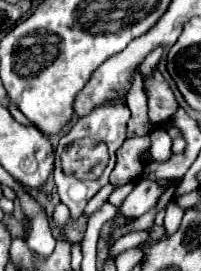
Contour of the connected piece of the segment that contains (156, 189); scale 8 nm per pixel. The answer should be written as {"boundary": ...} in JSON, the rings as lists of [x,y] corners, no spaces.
{"boundary":[[[142,179],[142,181],[138,181],[138,185],[134,187],[134,191],[124,199],[124,203],[118,207],[118,211],[122,213],[122,215],[126,215],[126,217],[140,217],[140,215],[144,215],[146,211],[150,211],[154,205],[156,205],[156,201],[162,197],[162,193],[170,187],[170,185],[174,185],[176,181],[170,181],[168,185],[160,185],[160,183],[156,183],[156,181],[146,181],[146,179]]]}

